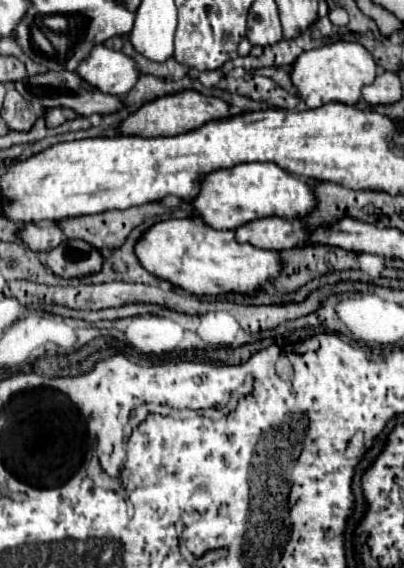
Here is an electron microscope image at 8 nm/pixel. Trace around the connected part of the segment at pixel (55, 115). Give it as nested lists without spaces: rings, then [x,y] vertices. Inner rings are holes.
[[[49,108],[47,114],[45,114],[45,120],[47,120],[47,126],[59,126],[59,124],[63,124],[67,118],[65,118],[63,110],[59,110],[59,108]]]

